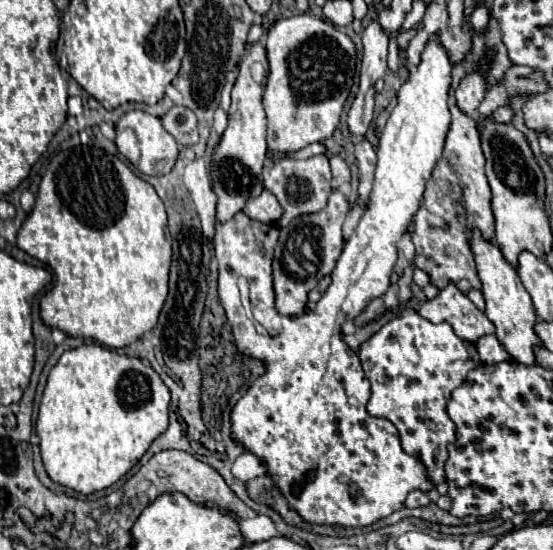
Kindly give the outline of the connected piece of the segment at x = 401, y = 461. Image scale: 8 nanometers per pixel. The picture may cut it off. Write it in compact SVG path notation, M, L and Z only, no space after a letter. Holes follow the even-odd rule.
M430 36L420 64L408 74L406 82L396 92L396 106L388 118L388 124L378 144L378 164L374 174L374 188L370 206L360 216L356 234L346 240L344 252L332 270L332 284L316 304L314 312L302 316L282 316L274 308L272 288L272 256L278 240L280 226L276 222L264 224L238 212L230 222L216 224L216 259L218 262L218 297L226 310L234 342L240 354L262 360L266 372L258 378L248 392L230 410L230 436L242 444L244 450L254 454L264 466L266 476L272 478L274 486L284 494L288 506L300 514L308 524L344 526L344 528L366 528L396 510L404 508L408 492L422 490L430 492L434 484L426 476L424 464L418 456L410 456L400 446L400 436L390 420L374 418L366 412L370 398L370 382L360 366L358 354L348 348L342 340L342 324L354 320L374 298L386 294L390 286L390 274L396 264L396 242L408 230L414 214L422 204L422 194L436 160L442 156L444 138L450 128L448 90L452 84L452 62L448 50L440 44L440 36ZM238 276L246 276L250 284L250 310L242 306Z

